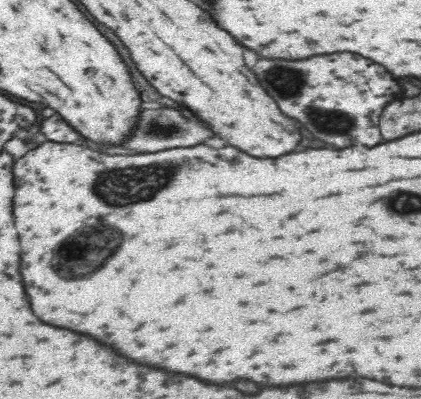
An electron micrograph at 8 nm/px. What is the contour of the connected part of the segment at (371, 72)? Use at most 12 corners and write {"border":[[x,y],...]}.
{"border":[[350,52],[252,70],[284,114],[334,148],[380,144],[400,92]]}

